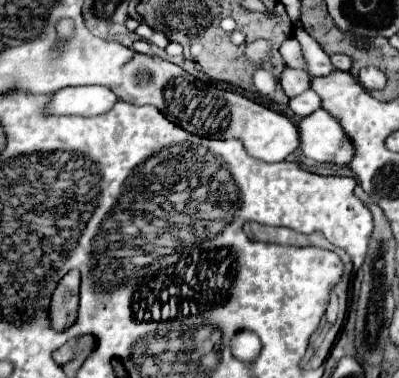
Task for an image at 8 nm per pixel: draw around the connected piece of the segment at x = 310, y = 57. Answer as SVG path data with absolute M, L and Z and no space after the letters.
M295 29L295 39L303 47L303 57L307 61L311 77L323 77L323 75L329 75L329 73L337 71L337 67L331 63L329 55L319 47L319 43L307 31Z

